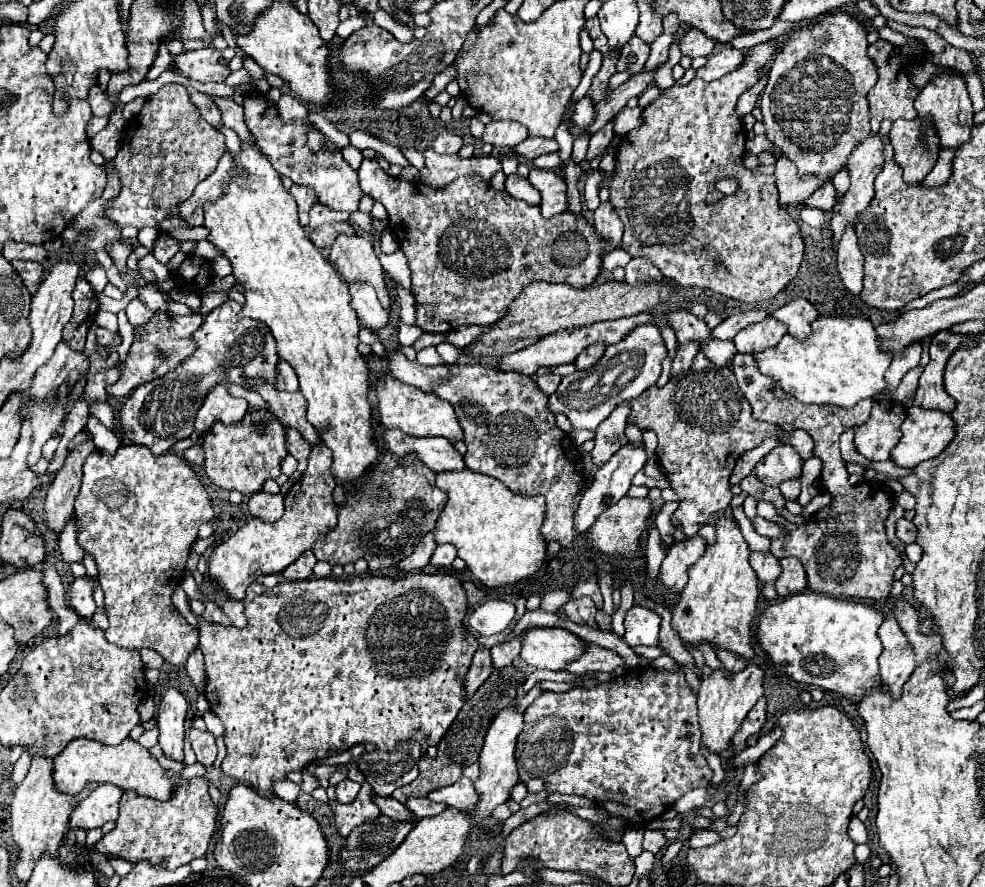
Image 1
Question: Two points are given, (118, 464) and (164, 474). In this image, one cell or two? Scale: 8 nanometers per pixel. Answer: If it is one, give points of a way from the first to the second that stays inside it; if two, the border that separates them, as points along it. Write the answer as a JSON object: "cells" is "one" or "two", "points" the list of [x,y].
{"cells":"one","points":[[141,465]]}

